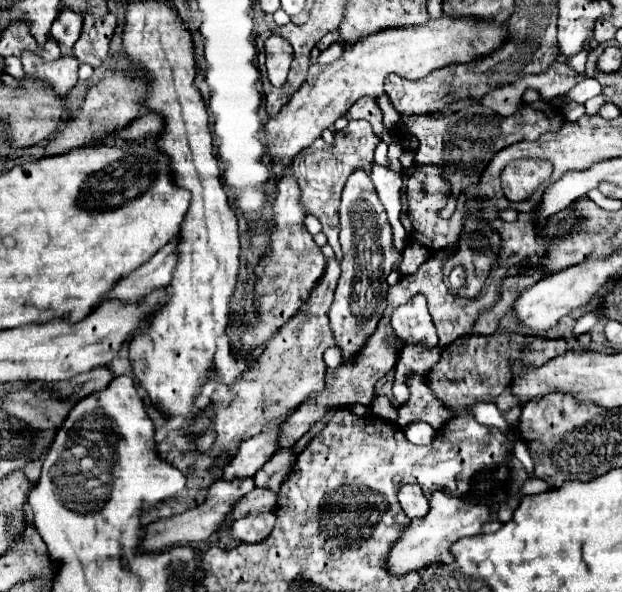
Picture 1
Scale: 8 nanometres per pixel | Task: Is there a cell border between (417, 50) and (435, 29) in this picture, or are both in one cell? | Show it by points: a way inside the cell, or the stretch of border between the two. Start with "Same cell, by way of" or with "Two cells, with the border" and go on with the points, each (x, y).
Same cell, by way of (429, 41)

